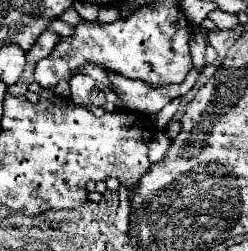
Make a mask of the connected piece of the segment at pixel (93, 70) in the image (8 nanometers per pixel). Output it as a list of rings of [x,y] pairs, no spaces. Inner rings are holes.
[[[86,62],[86,64],[82,64],[82,66],[78,66],[76,70],[74,70],[76,74],[88,74],[88,76],[92,76],[92,78],[96,78],[96,80],[100,80],[100,82],[104,82],[106,86],[108,86],[112,91],[114,91],[114,87],[110,84],[110,81],[106,76],[104,76],[104,72],[100,70],[100,66],[98,64],[90,64],[90,62]]]

